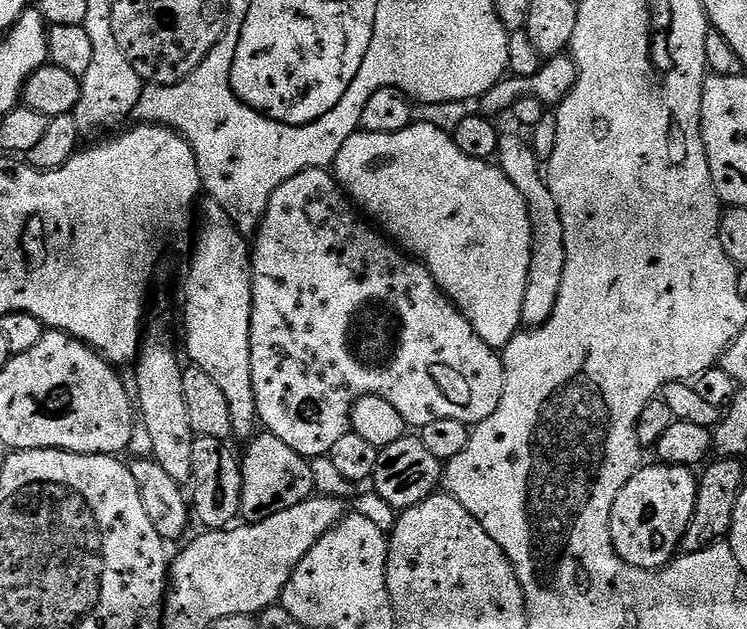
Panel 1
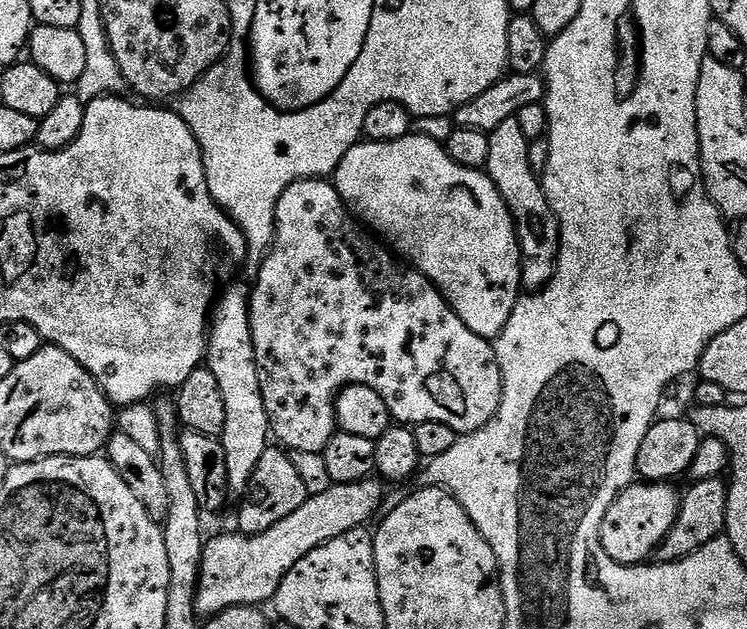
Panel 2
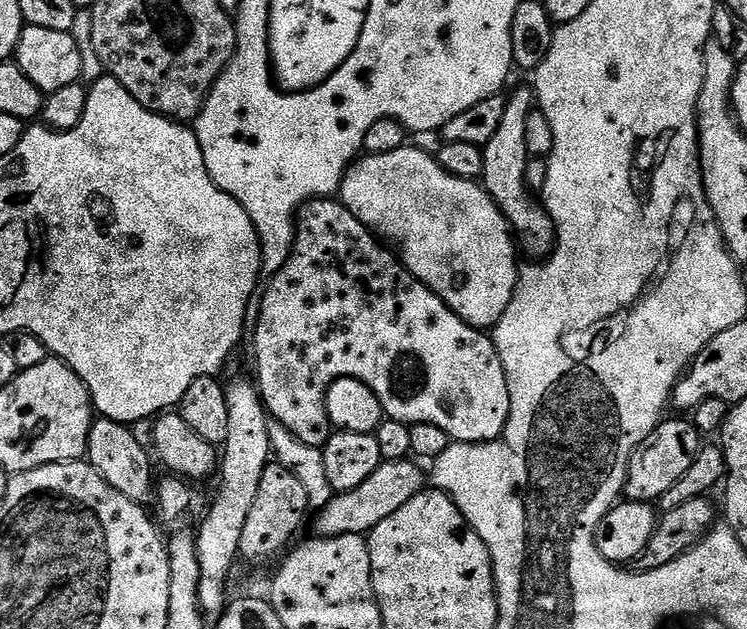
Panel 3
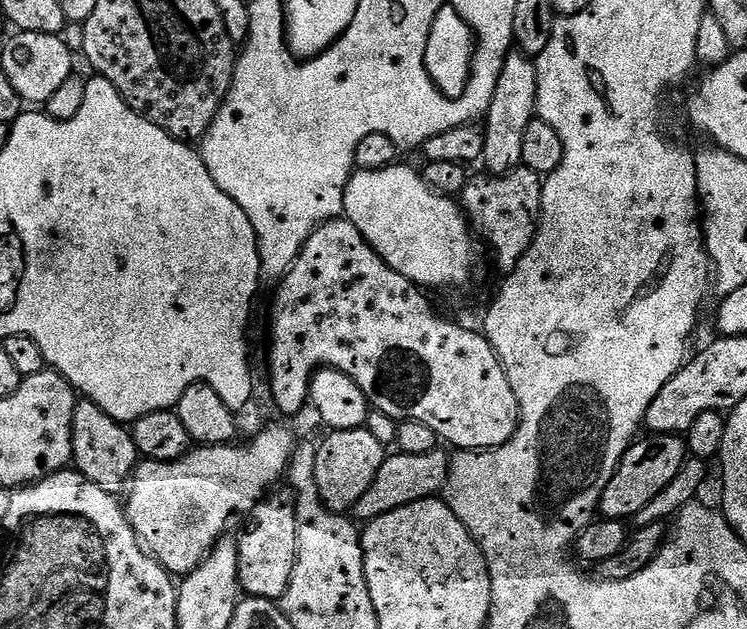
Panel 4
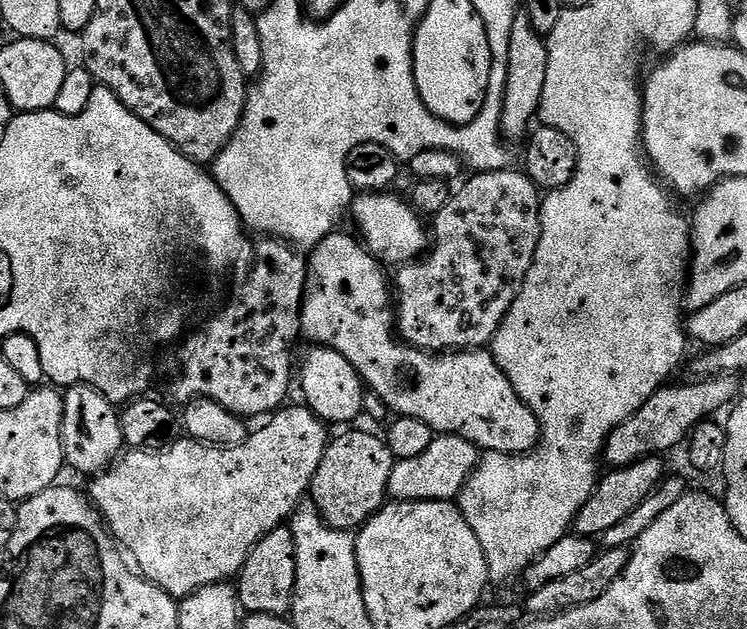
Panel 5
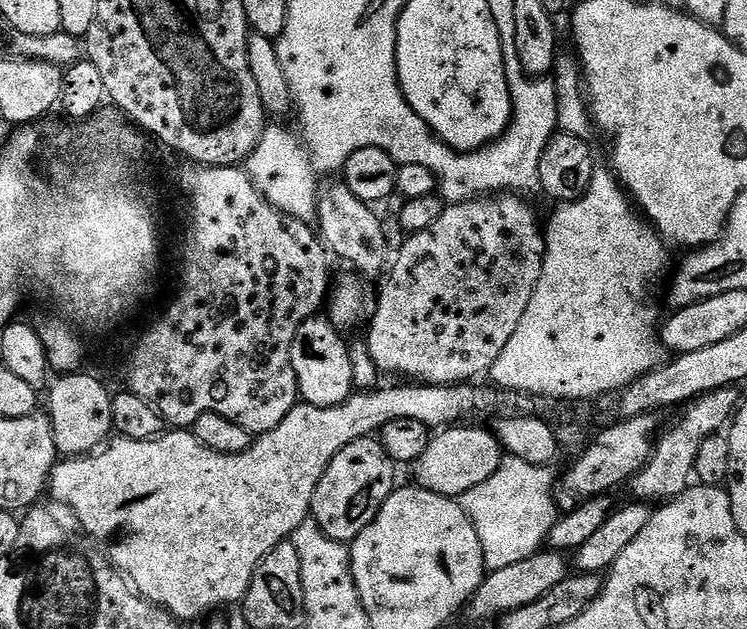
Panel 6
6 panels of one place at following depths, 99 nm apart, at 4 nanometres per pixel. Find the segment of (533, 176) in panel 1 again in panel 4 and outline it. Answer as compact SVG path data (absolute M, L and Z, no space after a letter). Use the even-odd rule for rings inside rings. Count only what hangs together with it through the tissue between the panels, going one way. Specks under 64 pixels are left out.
M513 50L508 53L502 66L502 74L498 74L498 86L494 86L494 98L490 102L486 121L483 123L484 129L484 155L482 164L485 164L490 171L495 174L512 172L515 168L521 167L522 142L526 138L526 128L530 122L537 119L536 99L538 98L538 70L536 69L535 59L524 55L519 50Z

